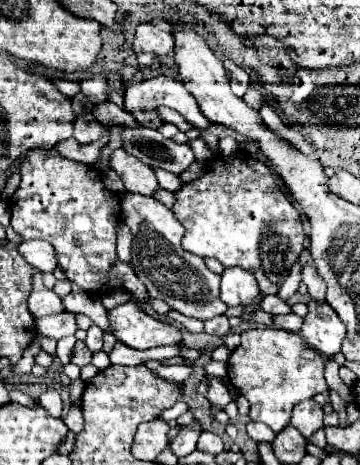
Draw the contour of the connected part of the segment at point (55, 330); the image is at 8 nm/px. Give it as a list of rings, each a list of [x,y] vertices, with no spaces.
[[[63,310],[61,314],[53,314],[53,316],[45,316],[37,320],[37,332],[49,338],[63,338],[63,336],[71,336],[79,330],[77,320],[75,320],[75,312],[67,312]]]

